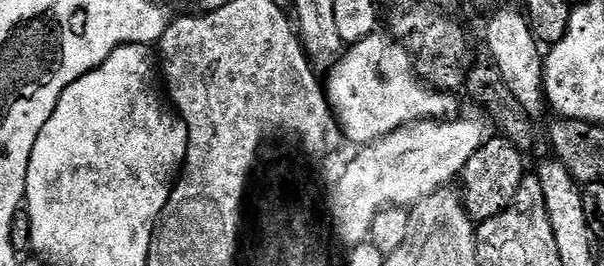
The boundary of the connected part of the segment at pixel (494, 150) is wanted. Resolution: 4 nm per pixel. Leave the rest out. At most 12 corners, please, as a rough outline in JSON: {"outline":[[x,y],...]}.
{"outline":[[491,136],[462,168],[475,222],[503,213],[528,176],[527,154]]}

